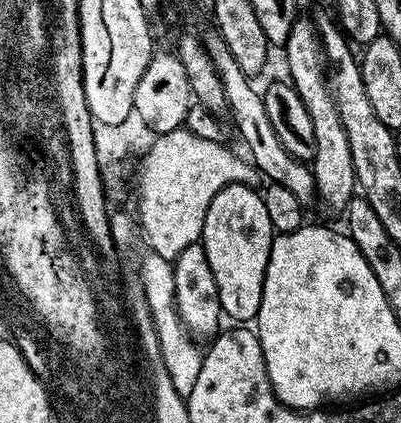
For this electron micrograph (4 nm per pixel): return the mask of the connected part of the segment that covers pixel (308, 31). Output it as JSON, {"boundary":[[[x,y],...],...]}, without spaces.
{"boundary":[[[310,18],[296,19],[293,30],[289,33],[289,41],[283,45],[283,51],[287,57],[287,69],[290,75],[288,78],[309,110],[309,117],[313,122],[316,148],[309,166],[314,174],[316,194],[327,208],[339,213],[344,212],[348,201],[355,197],[357,191],[353,157],[350,156],[349,139],[337,114],[336,103],[328,89],[323,47],[320,45],[314,22]]]}

